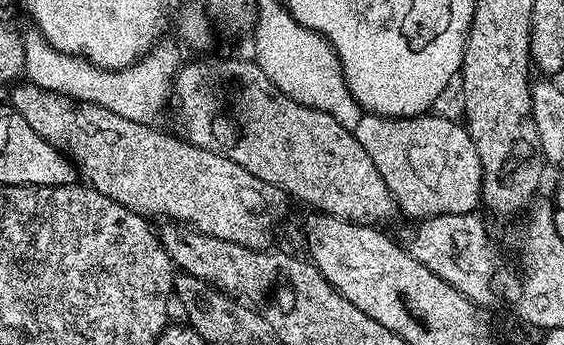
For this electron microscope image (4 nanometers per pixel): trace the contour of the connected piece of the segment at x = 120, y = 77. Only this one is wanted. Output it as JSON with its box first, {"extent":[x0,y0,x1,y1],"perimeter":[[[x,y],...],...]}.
{"extent":[24,34,180,124],"perimeter":[[[34,34],[34,37],[28,40],[24,76],[29,83],[44,90],[99,104],[112,110],[112,114],[120,114],[120,118],[132,118],[141,124],[148,124],[157,121],[156,118],[165,110],[166,103],[171,103],[174,77],[177,76],[180,67],[179,45],[166,43],[155,44],[142,59],[128,68],[111,70],[98,68],[91,60],[58,52],[47,40],[43,40],[41,35]]]}

